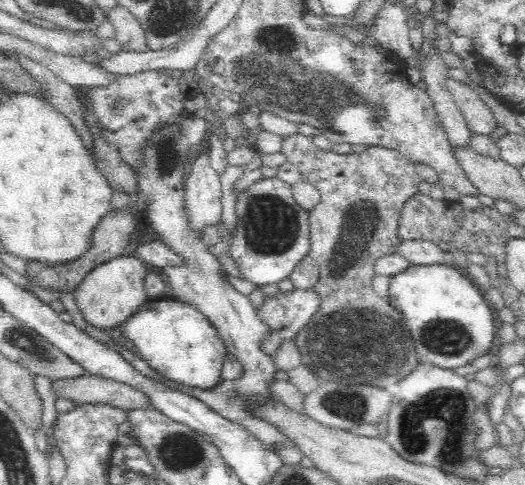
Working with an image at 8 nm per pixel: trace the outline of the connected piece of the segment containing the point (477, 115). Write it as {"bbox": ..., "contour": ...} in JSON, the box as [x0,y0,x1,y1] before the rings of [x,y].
{"bbox":[443,76,498,136],"contour":[[[447,76],[443,83],[453,96],[454,102],[466,119],[467,127],[471,132],[482,134],[482,136],[492,134],[498,123],[492,117],[490,110],[486,109],[486,106],[478,100],[473,86],[462,85]]]}

